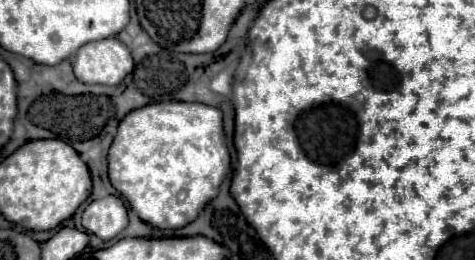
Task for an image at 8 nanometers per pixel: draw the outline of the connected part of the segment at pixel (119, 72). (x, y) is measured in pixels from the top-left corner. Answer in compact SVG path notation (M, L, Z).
M118 38L84 44L74 60L74 74L86 84L120 84L132 70L130 50Z

